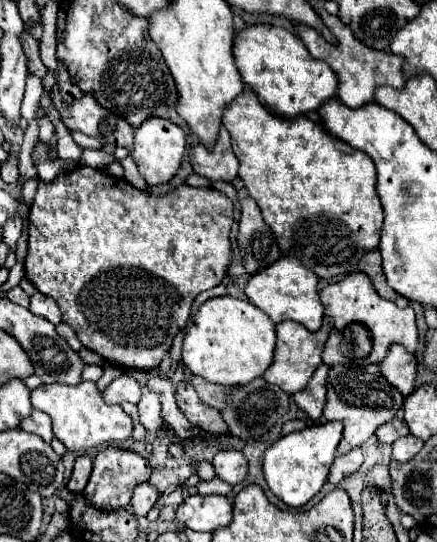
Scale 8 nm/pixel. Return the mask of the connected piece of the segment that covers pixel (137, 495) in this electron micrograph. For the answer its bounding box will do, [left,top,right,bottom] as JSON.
[131,484,159,518]

